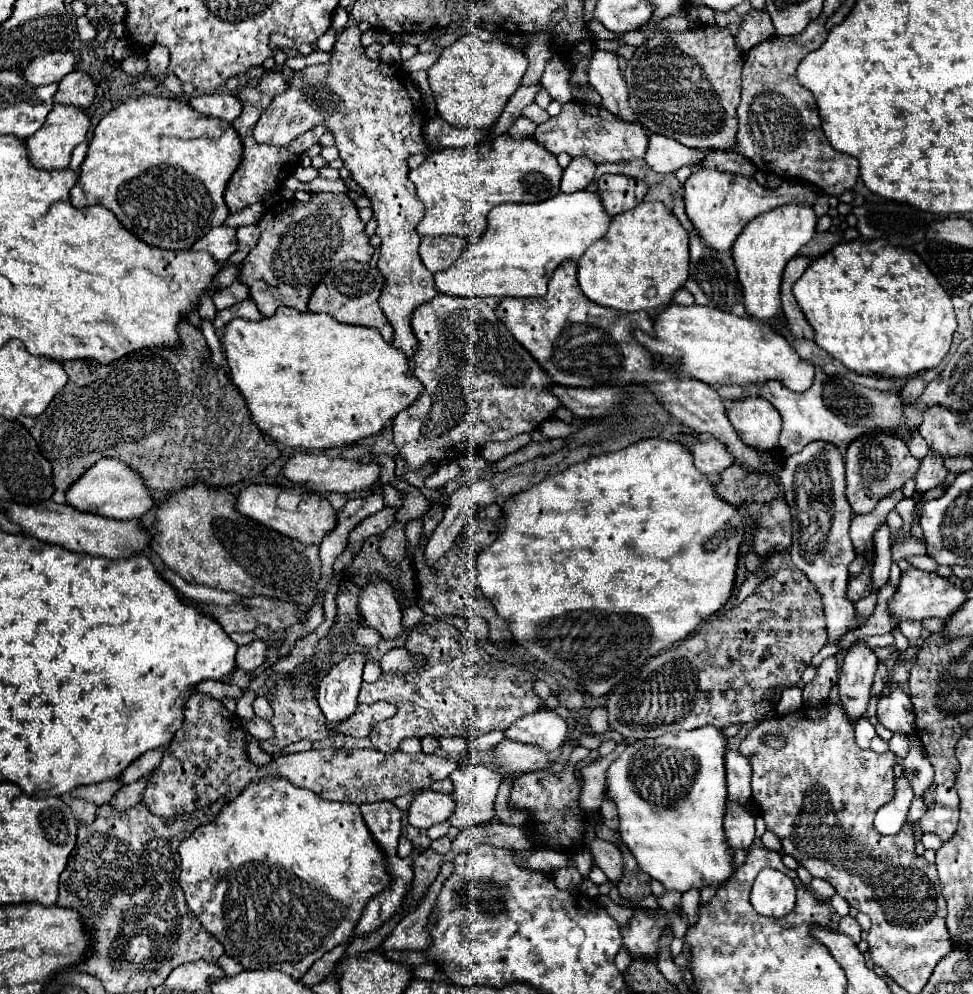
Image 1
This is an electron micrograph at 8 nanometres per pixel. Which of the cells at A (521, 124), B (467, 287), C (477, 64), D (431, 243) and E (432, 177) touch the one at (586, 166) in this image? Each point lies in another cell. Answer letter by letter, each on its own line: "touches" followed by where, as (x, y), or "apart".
A: apart
B: touches (572, 192)
C: apart
D: apart
E: touches (560, 180)

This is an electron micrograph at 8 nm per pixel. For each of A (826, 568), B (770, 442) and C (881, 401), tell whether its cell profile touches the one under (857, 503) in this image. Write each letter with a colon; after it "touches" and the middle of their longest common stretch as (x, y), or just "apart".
A: touches (845, 482)
B: apart
C: touches (871, 431)

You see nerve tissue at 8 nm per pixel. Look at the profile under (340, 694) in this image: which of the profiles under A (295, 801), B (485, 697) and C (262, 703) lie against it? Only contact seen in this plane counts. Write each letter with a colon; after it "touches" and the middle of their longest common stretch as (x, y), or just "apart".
A: apart
B: touches (358, 693)
C: apart

